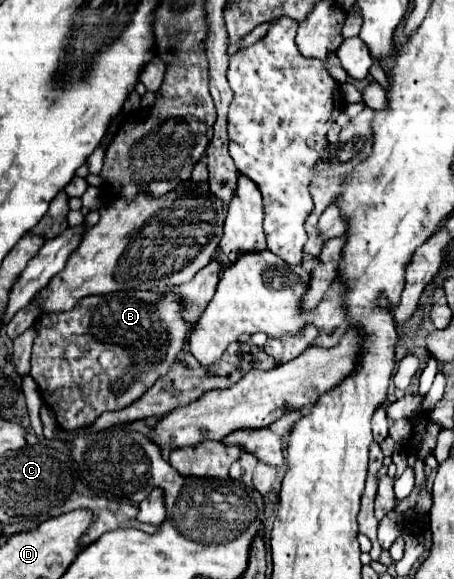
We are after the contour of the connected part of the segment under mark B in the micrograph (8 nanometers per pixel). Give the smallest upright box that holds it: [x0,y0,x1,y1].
[31,291,189,431]

